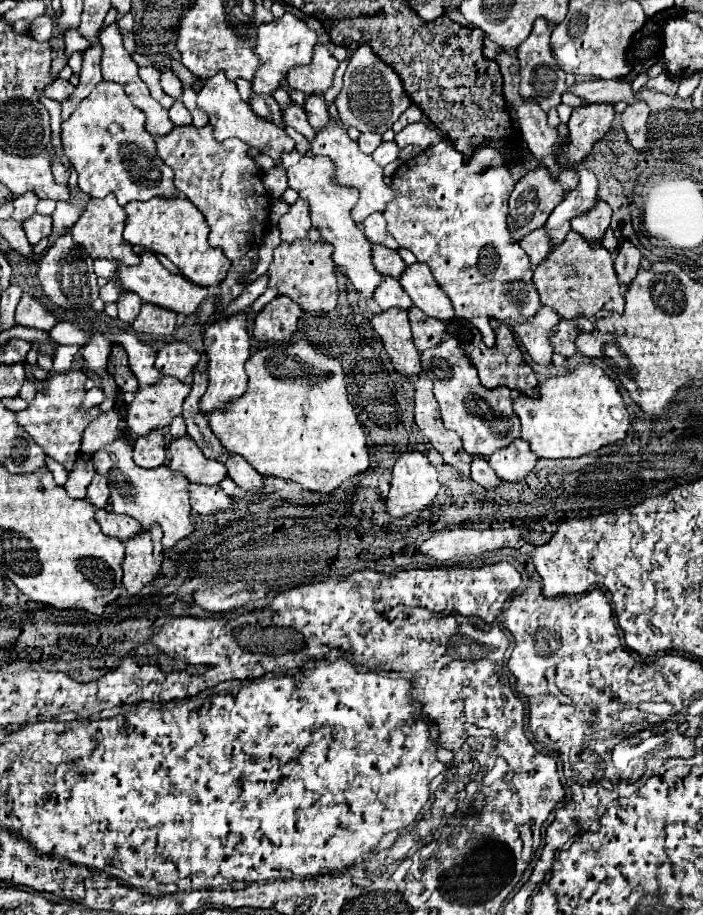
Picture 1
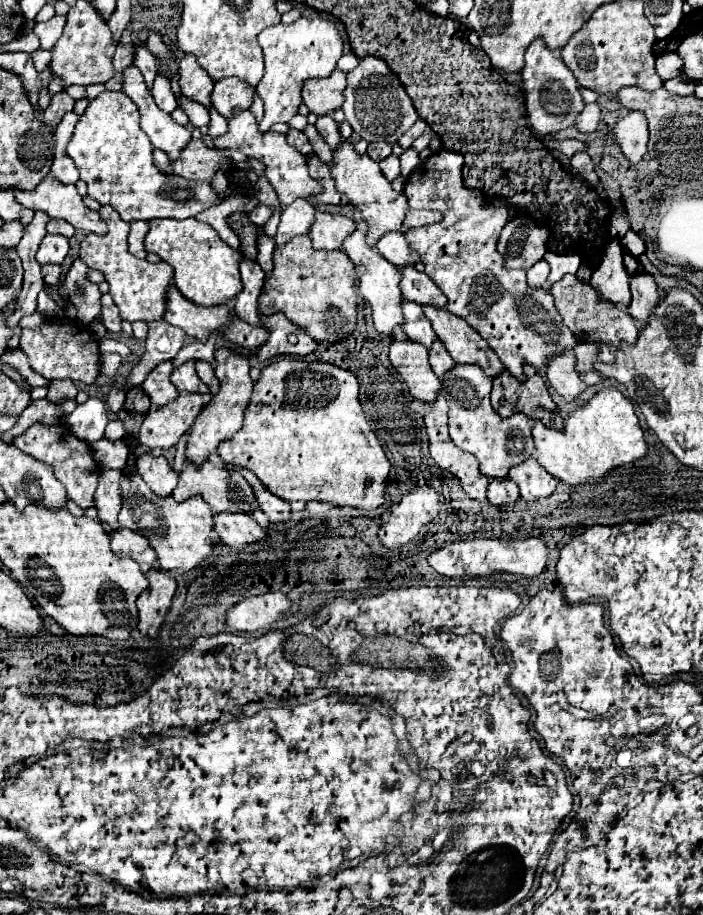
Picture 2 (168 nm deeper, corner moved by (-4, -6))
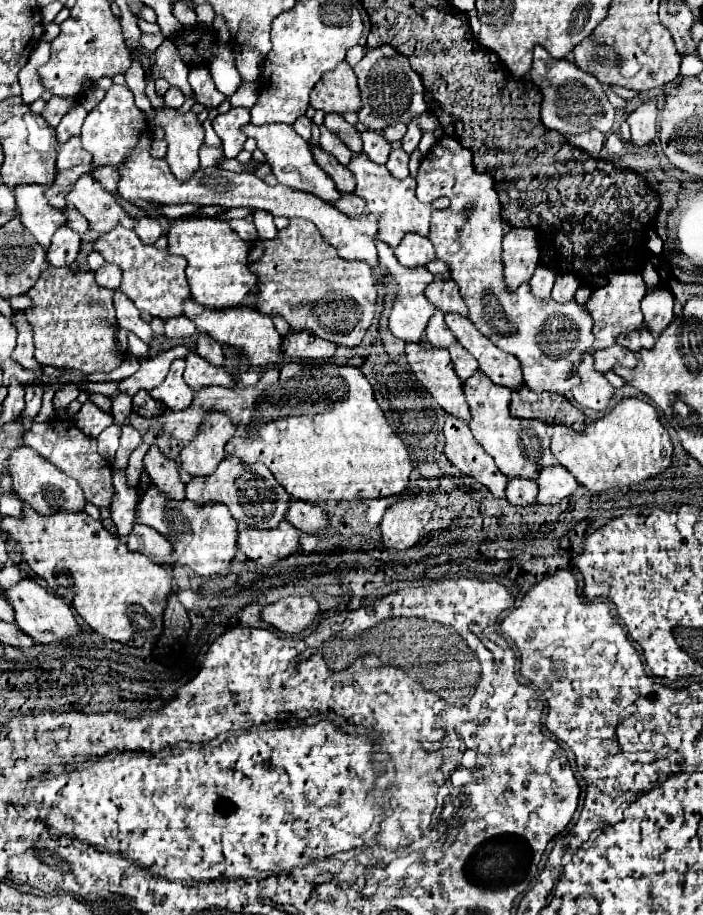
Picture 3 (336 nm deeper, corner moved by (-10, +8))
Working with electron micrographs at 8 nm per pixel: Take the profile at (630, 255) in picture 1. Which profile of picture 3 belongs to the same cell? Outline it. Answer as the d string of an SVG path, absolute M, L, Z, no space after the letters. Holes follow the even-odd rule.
M658 285L646 291L646 297L642 299L642 313L644 313L646 327L654 335L658 335L672 321L674 317L672 301L674 297L666 285Z

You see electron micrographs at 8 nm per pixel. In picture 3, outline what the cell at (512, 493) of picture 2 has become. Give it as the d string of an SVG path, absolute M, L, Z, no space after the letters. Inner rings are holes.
M510 479L506 485L506 499L512 505L530 505L536 501L538 485L530 479Z

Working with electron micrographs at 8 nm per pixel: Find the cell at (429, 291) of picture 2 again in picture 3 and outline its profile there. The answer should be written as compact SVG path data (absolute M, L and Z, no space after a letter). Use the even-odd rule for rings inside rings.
M434 277L434 281L426 287L426 297L428 301L438 307L440 311L448 313L462 313L466 315L466 305L464 305L464 299L460 297L458 293L458 285L452 281L452 279L440 279L440 277Z

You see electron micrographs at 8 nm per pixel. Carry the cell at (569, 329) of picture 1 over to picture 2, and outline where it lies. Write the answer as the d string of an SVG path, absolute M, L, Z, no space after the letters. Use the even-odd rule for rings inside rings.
M578 343L576 349L576 371L578 373L588 373L596 361L614 363L614 355L608 345L594 345L594 343Z

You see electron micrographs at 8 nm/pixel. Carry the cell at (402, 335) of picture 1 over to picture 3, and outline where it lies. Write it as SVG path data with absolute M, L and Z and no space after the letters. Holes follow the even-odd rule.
M420 341L420 343L406 343L406 359L408 359L408 365L410 369L414 371L414 375L418 377L418 381L428 389L428 393L436 399L436 403L450 415L454 417L460 417L464 421L470 419L470 413L468 413L468 403L464 399L464 393L462 393L462 381L458 379L458 375L454 373L454 367L452 367L452 361L450 361L450 353L446 349L436 349L432 347L430 343L426 341Z

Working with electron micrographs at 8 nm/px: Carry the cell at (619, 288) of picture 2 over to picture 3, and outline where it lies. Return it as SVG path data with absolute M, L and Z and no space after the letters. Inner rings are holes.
M614 273L614 277L610 277L610 281L596 289L590 297L590 301L586 303L586 309L592 315L594 321L594 345L590 351L602 349L602 347L610 347L616 343L616 337L620 333L630 333L642 327L642 311L640 311L640 299L646 293L646 285L642 281L642 275L638 273Z

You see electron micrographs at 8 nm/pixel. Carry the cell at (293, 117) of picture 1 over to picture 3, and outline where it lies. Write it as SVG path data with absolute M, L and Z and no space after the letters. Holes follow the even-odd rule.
M320 125L320 145L328 153L332 153L342 165L348 165L352 151L338 139L336 133L330 133L330 129L326 129L326 125Z

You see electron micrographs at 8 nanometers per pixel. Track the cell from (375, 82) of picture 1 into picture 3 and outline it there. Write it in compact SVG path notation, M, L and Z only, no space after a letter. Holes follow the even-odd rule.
M380 45L376 49L366 49L362 61L354 65L354 73L358 77L358 87L362 95L362 109L358 111L358 119L368 129L382 131L386 129L386 125L394 125L398 121L410 123L426 111L422 79L410 67L408 59L400 55L394 47Z

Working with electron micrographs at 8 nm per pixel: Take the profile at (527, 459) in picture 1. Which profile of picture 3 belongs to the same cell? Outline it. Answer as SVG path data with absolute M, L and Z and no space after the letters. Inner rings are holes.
M550 465L550 469L542 469L534 481L538 485L540 503L558 503L564 497L570 497L578 487L578 481L562 465Z

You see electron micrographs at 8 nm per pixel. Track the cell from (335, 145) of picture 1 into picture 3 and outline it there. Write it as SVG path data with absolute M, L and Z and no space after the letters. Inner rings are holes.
M366 153L354 155L352 161L350 161L350 165L348 165L348 169L350 169L350 171L354 173L354 177L356 177L356 191L354 191L354 193L360 195L360 197L366 201L366 213L374 213L376 219L378 219L378 239L380 239L380 241L388 243L390 247L396 247L396 245L400 243L402 235L408 233L408 231L416 231L416 233L420 233L420 235L428 235L430 215L432 215L432 211L438 209L434 209L432 203L427 203L431 205L424 205L424 203L420 203L420 201L416 199L416 195L414 195L416 179L414 179L414 177L396 179L392 173L388 173L388 169L386 169L384 165L378 165L378 163L374 163L374 161L370 161Z

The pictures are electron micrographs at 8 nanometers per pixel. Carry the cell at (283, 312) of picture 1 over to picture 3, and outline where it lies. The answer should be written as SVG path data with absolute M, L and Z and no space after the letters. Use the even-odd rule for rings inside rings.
M290 329L290 333L282 337L282 353L288 357L318 359L318 357L332 357L334 351L336 351L334 343L314 337L314 333Z

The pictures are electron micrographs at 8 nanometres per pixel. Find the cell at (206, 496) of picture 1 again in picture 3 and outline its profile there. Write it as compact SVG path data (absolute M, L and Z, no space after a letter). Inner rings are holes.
M280 521L280 525L274 529L254 529L250 525L240 525L238 547L248 559L270 567L278 559L300 549L298 529L294 529L294 525L288 521Z

